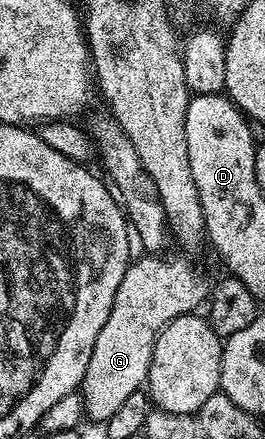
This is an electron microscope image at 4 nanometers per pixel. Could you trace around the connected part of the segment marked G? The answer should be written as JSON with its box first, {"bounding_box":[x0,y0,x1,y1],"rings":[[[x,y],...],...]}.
{"bounding_box":[82,253,210,420],"rings":[[[145,253],[129,262],[126,277],[118,285],[110,317],[106,317],[106,325],[102,325],[98,341],[94,341],[94,353],[84,374],[82,394],[89,420],[114,417],[122,401],[147,384],[157,334],[178,316],[193,314],[196,306],[209,298],[210,283],[204,280],[203,273],[196,271],[190,260],[168,254]]]}

